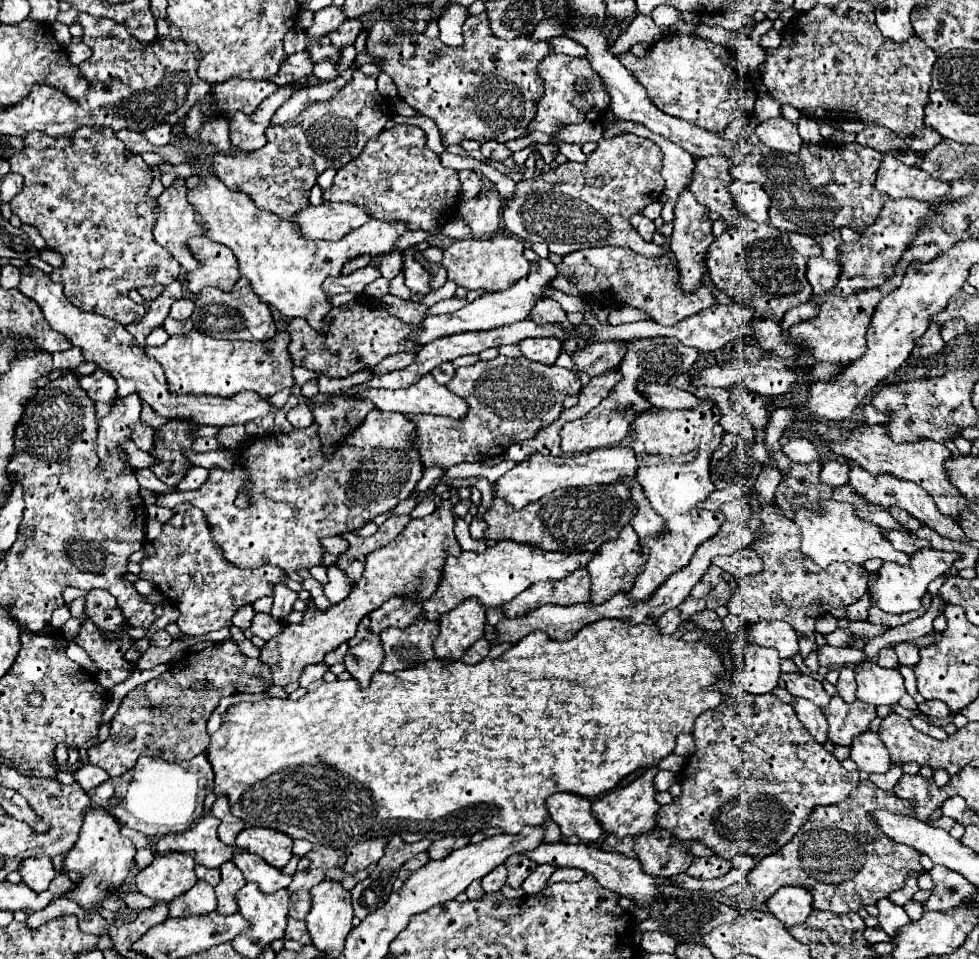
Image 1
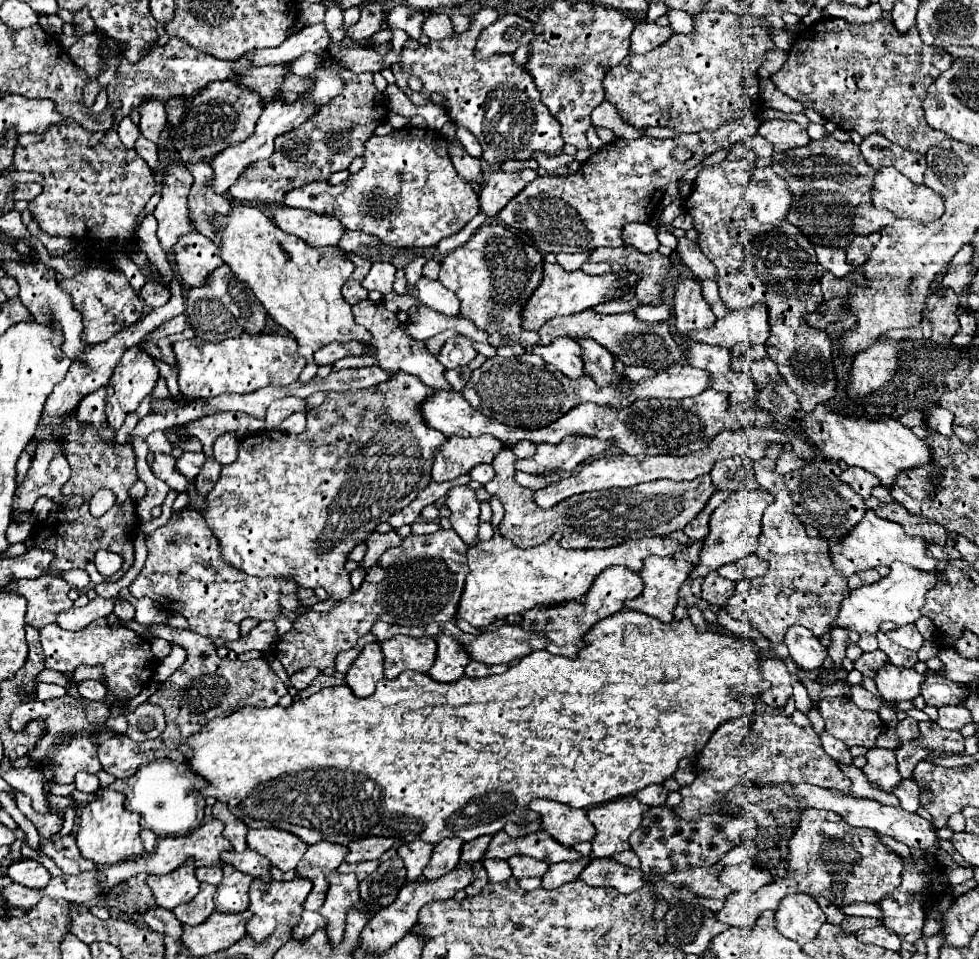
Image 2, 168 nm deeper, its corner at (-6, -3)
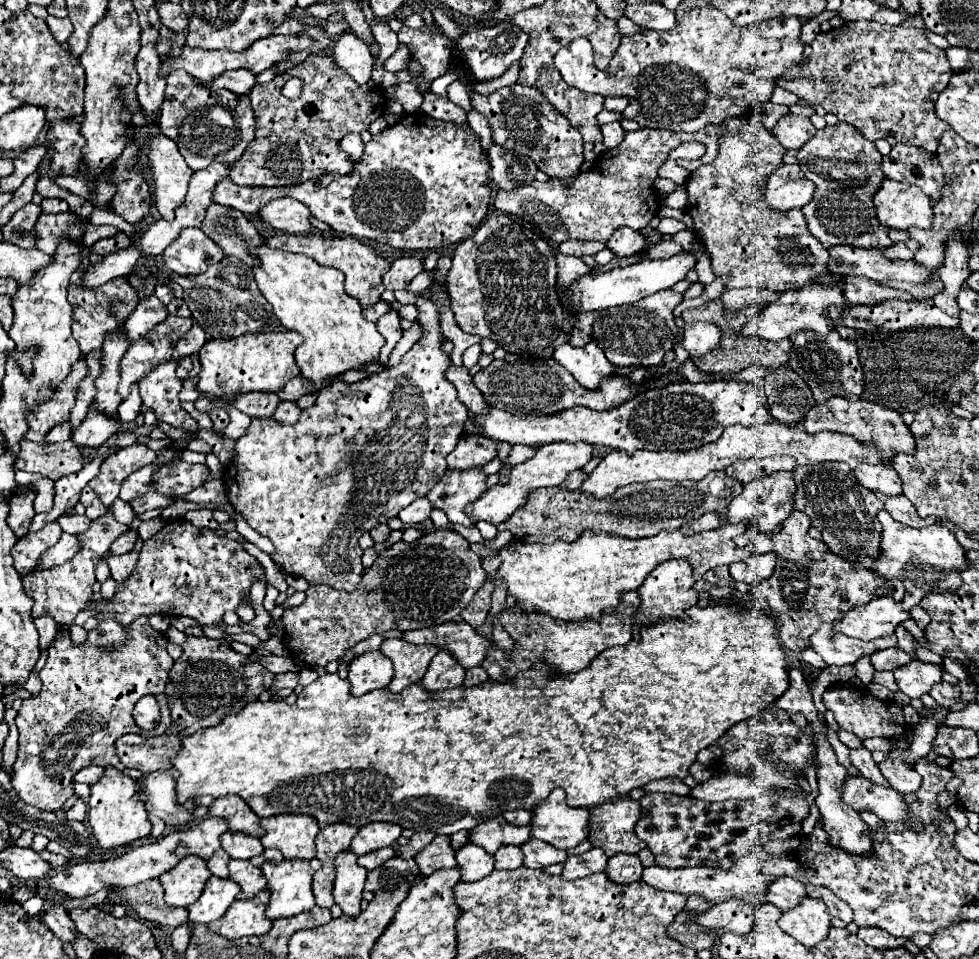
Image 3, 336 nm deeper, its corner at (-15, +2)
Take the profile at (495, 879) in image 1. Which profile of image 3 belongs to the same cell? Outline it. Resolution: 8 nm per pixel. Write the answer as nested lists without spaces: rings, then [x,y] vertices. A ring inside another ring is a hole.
[[[506,846],[500,848],[496,854],[496,870],[508,870],[508,868],[520,868],[522,866],[522,850],[518,846]]]

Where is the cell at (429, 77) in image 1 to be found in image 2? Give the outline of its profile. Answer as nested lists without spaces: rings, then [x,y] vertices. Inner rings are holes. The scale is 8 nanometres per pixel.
[[[483,7],[475,15],[471,15],[471,27],[465,33],[453,35],[443,41],[429,41],[427,45],[423,45],[419,41],[405,41],[399,61],[395,61],[395,65],[391,65],[395,83],[403,89],[403,93],[415,105],[427,105],[431,93],[443,93],[447,99],[447,109],[445,109],[447,115],[451,117],[453,123],[467,127],[477,137],[477,141],[483,147],[483,159],[489,165],[497,165],[497,163],[505,163],[505,161],[529,161],[529,159],[535,159],[539,151],[543,155],[557,157],[563,153],[563,145],[565,145],[565,141],[561,139],[559,121],[555,121],[555,117],[551,117],[549,109],[541,103],[539,91],[535,89],[535,83],[531,81],[531,75],[525,71],[525,67],[517,67],[513,63],[511,55],[493,55],[485,61],[477,61],[473,57],[473,49],[475,49],[475,41],[477,41],[479,33],[487,25],[497,21],[497,17],[499,17],[499,13],[495,9]],[[409,77],[419,77],[423,81],[423,91],[419,91],[419,93],[411,91],[407,85]]]

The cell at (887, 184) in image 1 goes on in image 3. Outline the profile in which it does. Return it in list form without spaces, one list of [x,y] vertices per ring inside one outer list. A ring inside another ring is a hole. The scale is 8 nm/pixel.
[[[886,178],[874,196],[876,216],[890,228],[932,228],[932,198],[920,188]]]

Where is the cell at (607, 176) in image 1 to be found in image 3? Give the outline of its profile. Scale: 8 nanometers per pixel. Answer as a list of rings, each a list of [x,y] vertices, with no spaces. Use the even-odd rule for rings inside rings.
[[[708,124],[700,132],[670,132],[670,130],[648,130],[626,132],[624,140],[602,154],[596,156],[590,170],[580,172],[568,182],[550,178],[546,182],[530,182],[512,192],[498,192],[494,208],[508,216],[514,216],[526,230],[536,232],[536,236],[548,242],[564,240],[602,240],[606,242],[616,228],[630,226],[634,230],[648,226],[648,222],[660,208],[660,196],[654,188],[654,178],[658,178],[660,166],[668,160],[668,152],[682,142],[694,140],[706,144],[706,154],[698,160],[678,160],[682,168],[694,172],[696,168],[710,164],[718,156],[720,136],[728,136],[732,130],[722,124]]]

